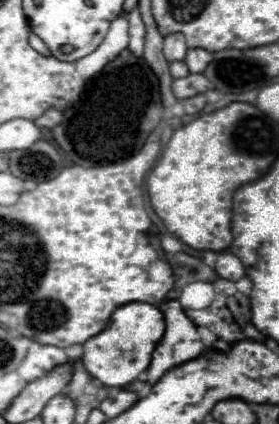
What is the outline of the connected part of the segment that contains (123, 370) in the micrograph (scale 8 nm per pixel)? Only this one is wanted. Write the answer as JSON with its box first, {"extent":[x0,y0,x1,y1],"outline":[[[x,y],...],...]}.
{"extent":[83,303,165,387],"outline":[[[129,303],[121,305],[113,311],[109,325],[83,343],[83,367],[103,385],[109,387],[125,387],[135,381],[141,371],[147,369],[151,361],[151,351],[159,343],[165,331],[165,319],[159,307],[151,303]]]}

